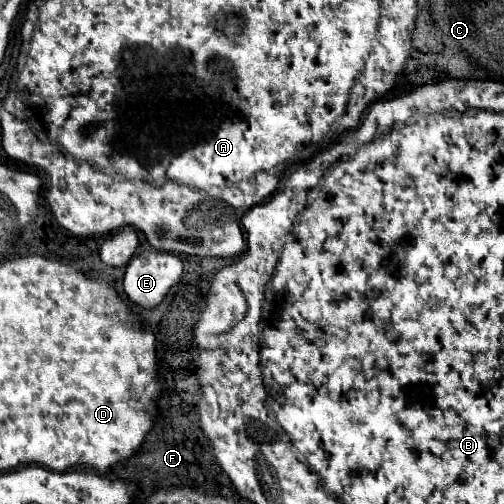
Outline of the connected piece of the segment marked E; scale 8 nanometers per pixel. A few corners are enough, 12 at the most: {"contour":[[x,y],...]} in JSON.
{"contour":[[136,254],[122,288],[140,308],[158,306],[180,280],[178,256]]}

